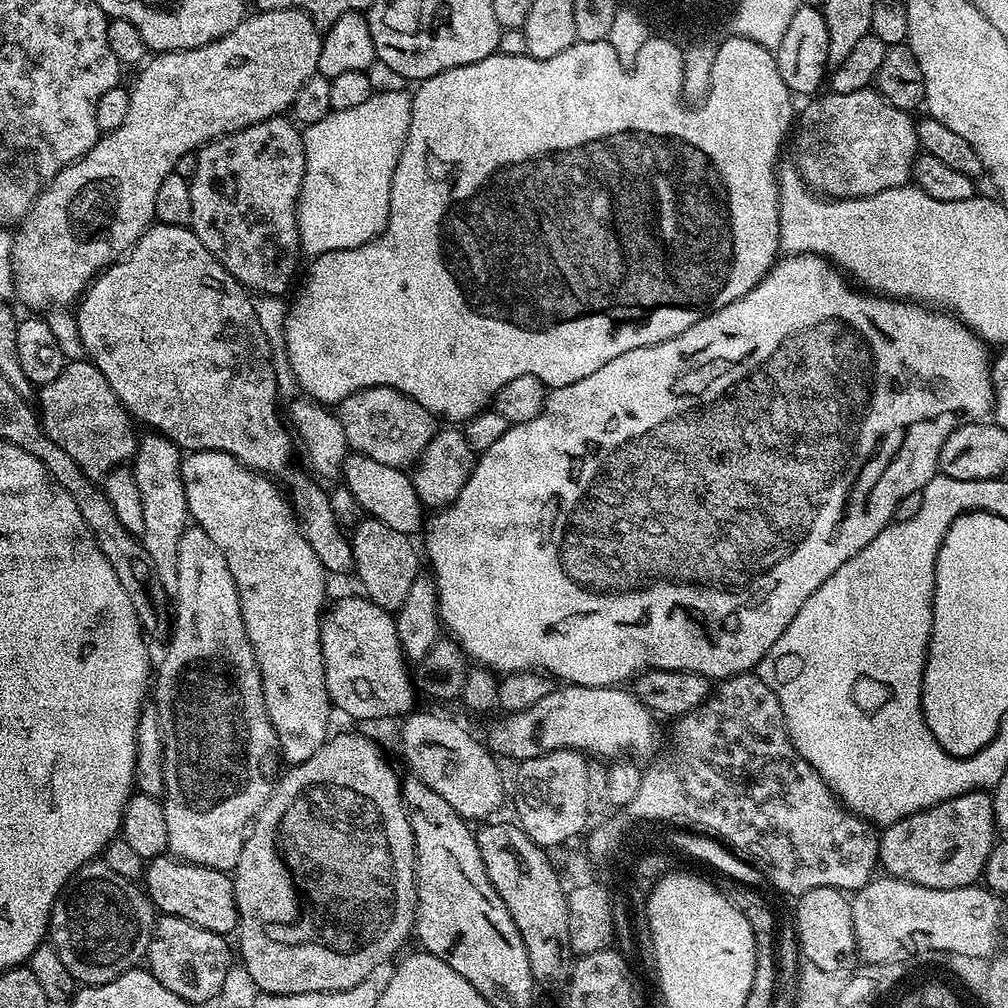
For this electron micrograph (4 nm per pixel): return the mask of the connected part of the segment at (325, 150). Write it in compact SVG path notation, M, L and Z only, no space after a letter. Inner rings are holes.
M409 91L374 92L361 105L349 110L331 111L322 120L303 129L306 170L296 203L296 225L300 250L305 257L315 258L334 250L350 250L382 235L390 218L392 171L397 168L398 158L404 149L411 117L412 96Z

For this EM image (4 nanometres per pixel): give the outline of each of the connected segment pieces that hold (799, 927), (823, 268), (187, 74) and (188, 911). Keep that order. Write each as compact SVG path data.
M822 886L818 890L806 890L795 904L794 919L801 957L821 970L843 973L843 968L858 952L851 899L839 888Z
M788 254L777 259L776 263L742 298L730 302L726 306L709 311L690 330L682 330L674 338L666 342L651 344L638 350L626 350L626 354L618 354L618 358L610 358L606 366L594 370L594 374L586 374L586 378L578 378L578 382L570 382L561 388L553 388L548 393L548 399L544 401L544 408L538 414L538 418L530 418L530 422L513 424L508 427L506 434L494 442L486 451L479 453L476 465L472 468L470 478L466 486L462 486L460 496L447 508L439 509L436 516L427 521L424 536L424 548L428 551L426 564L430 569L430 575L436 581L436 592L440 595L440 622L445 629L450 631L451 639L455 640L464 650L469 661L483 666L497 674L509 674L512 672L538 672L547 673L564 684L577 684L578 686L594 686L595 688L610 688L623 685L653 668L658 670L674 670L675 672L697 672L708 677L713 682L727 680L730 676L740 676L744 672L752 672L762 658L782 638L782 630L794 622L794 614L802 610L802 602L822 586L822 582L828 581L830 574L842 566L842 562L852 560L854 554L865 551L869 544L876 543L878 534L889 524L893 523L895 507L898 502L908 494L915 491L923 492L926 482L937 475L940 467L940 447L946 438L958 426L963 424L978 424L985 419L984 416L993 411L994 397L992 395L992 365L990 363L989 345L985 344L975 332L971 332L966 325L961 324L955 316L943 311L933 310L919 302L905 302L899 298L889 298L883 294L869 294L855 287L848 288L849 281L845 273L833 266L822 256L811 254Z
M271 8L269 12L256 10L253 11L253 13L253 16L252 13L245 15L240 24L234 26L234 30L230 30L230 34L226 34L206 46L198 46L197 48L182 50L181 52L162 52L153 55L151 59L139 69L139 71L141 70L140 77L138 77L133 84L130 84L130 110L127 112L122 126L118 126L118 130L114 130L113 132L103 133L100 139L97 140L95 146L93 146L85 156L78 158L70 166L66 166L66 170L59 172L59 174L41 190L40 196L34 201L32 208L15 229L14 243L12 246L12 268L15 272L15 299L20 299L28 308L42 308L42 310L53 308L67 309L69 306L75 305L80 297L87 292L88 285L91 284L104 269L110 267L111 264L116 263L121 256L127 254L138 242L138 238L141 234L144 233L147 228L152 227L156 220L154 201L158 194L158 189L162 187L162 178L166 178L172 172L176 171L176 163L178 162L178 158L182 158L182 154L196 152L203 148L205 144L209 144L211 140L218 139L219 136L237 132L246 126L257 124L263 120L269 120L275 116L287 113L289 109L291 109L292 103L296 99L298 90L301 89L302 84L317 73L316 67L318 66L318 54L320 53L320 42L322 39L321 29L301 8Z
M165 854L147 861L142 887L157 913L181 916L186 918L186 922L194 922L194 926L202 926L222 937L227 937L228 932L237 931L240 919L236 909L232 876L227 872L190 864Z

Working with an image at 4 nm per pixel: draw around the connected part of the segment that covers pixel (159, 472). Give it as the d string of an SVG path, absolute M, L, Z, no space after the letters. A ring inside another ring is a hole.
M144 434L140 436L136 445L136 454L130 467L134 474L134 482L138 482L138 494L142 498L142 530L144 549L150 554L150 562L154 562L154 574L158 574L158 582L165 593L175 593L178 586L178 542L182 542L182 534L190 527L186 490L180 477L180 462L182 449L172 440L159 434Z

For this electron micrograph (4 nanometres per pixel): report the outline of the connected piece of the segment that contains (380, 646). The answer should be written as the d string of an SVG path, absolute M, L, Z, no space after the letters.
M363 594L348 596L331 608L332 605L323 613L320 641L326 670L326 690L333 709L337 713L345 712L356 720L384 720L387 716L407 716L417 707L418 692L414 687L414 676L410 671L409 661L404 659L404 651L398 642L395 615Z

